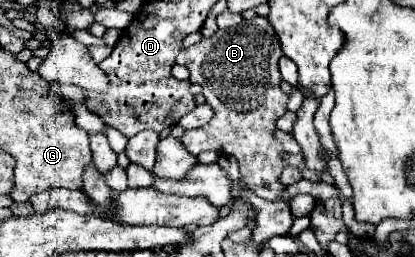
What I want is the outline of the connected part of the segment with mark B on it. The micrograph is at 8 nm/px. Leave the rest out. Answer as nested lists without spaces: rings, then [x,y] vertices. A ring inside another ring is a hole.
[[[257,16],[253,20],[243,20],[243,24],[217,32],[211,38],[203,38],[199,44],[195,44],[187,50],[181,50],[177,54],[177,64],[183,64],[191,72],[191,78],[189,78],[191,82],[197,82],[203,86],[205,102],[215,112],[213,120],[209,120],[205,126],[187,130],[181,138],[181,142],[193,154],[199,154],[203,150],[217,150],[217,152],[235,156],[239,162],[239,168],[241,168],[241,176],[243,176],[245,184],[249,186],[249,190],[257,192],[257,196],[261,196],[265,200],[275,200],[285,192],[285,186],[279,182],[279,174],[287,166],[283,162],[285,150],[283,150],[281,142],[275,138],[275,122],[277,122],[277,118],[281,118],[285,114],[285,106],[289,102],[289,94],[285,94],[279,86],[281,74],[279,74],[277,62],[279,62],[281,54],[283,54],[281,44],[279,44],[279,38],[277,38],[273,26],[269,24],[267,18],[261,18],[261,16]]]

